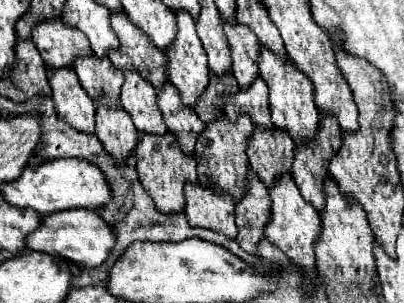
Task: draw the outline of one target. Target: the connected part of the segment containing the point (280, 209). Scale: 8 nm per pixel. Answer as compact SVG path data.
M289 172L275 176L269 192L271 192L271 220L265 226L265 236L275 246L279 246L293 264L301 266L305 272L309 272L313 276L315 252L311 250L311 242L315 242L315 234L319 234L319 212L315 210L313 204L303 200L303 196Z

